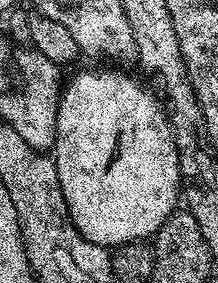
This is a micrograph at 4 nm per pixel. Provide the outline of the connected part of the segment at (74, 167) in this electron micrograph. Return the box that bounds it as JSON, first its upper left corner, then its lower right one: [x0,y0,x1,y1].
[53,68,181,250]

